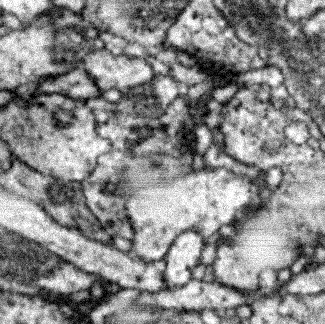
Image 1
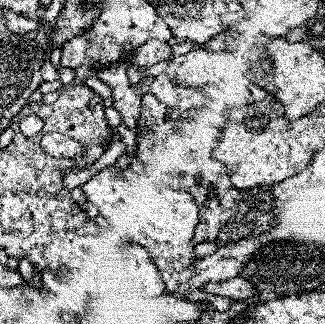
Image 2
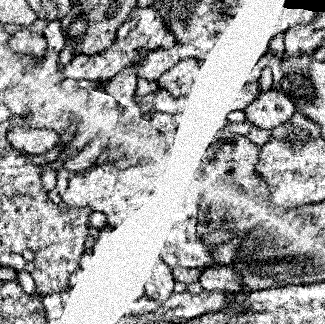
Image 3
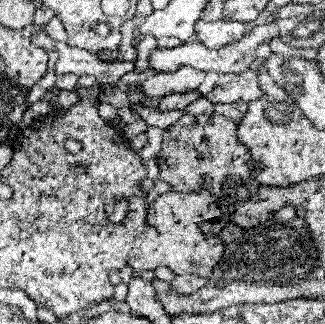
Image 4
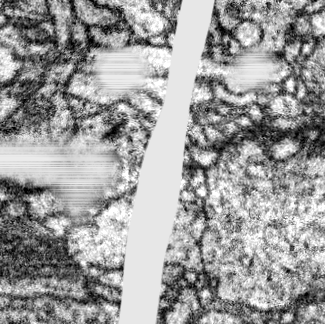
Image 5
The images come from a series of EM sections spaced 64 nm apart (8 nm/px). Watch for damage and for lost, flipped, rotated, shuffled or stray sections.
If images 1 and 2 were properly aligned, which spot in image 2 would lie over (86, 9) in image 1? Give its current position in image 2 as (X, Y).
(244, 4)

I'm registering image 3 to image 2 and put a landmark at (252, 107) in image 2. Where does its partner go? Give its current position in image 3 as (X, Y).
(291, 122)

